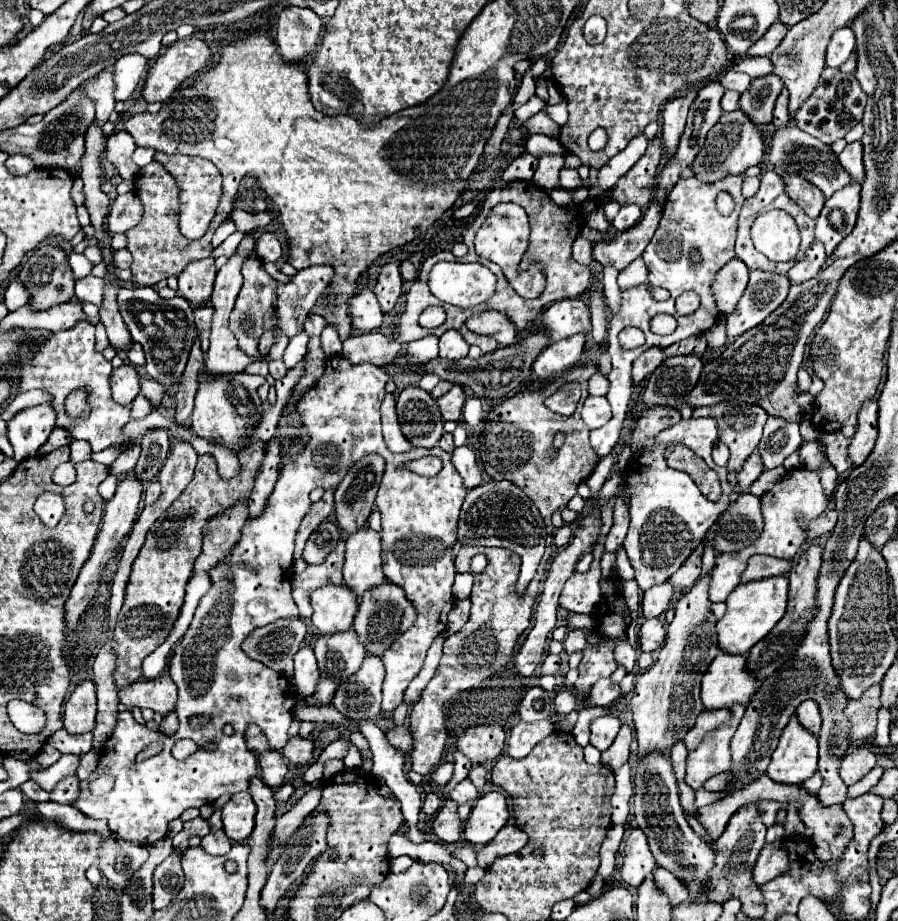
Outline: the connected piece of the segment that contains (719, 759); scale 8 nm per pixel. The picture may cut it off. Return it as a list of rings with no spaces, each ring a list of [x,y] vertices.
[[[733,705],[729,707],[729,711],[733,713],[733,717],[725,725],[719,725],[719,729],[707,733],[699,747],[687,755],[685,781],[693,787],[693,791],[703,789],[703,783],[707,779],[731,769],[729,741],[741,723],[745,705]]]

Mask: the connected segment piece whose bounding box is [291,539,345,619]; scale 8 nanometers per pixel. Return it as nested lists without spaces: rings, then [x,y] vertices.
[[[339,539],[337,549],[333,549],[333,553],[327,555],[327,559],[321,565],[309,565],[303,573],[293,577],[293,599],[299,607],[299,615],[303,619],[311,617],[311,603],[309,603],[309,595],[329,583],[343,583],[343,575],[341,575],[341,567],[344,563],[345,541]]]

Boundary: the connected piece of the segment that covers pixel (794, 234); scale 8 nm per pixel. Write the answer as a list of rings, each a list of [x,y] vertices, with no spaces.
[[[785,211],[759,215],[751,227],[755,247],[773,261],[791,261],[799,249],[799,231]]]

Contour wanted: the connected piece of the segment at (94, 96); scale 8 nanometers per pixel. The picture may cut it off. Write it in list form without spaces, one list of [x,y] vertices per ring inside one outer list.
[[[105,69],[101,75],[93,77],[85,85],[85,95],[95,103],[97,109],[97,125],[103,127],[115,107],[113,99],[113,73],[111,69]]]

